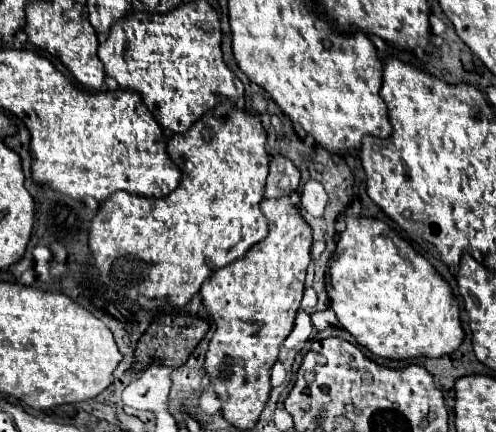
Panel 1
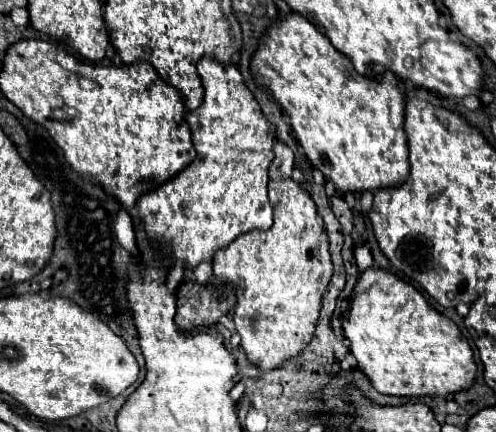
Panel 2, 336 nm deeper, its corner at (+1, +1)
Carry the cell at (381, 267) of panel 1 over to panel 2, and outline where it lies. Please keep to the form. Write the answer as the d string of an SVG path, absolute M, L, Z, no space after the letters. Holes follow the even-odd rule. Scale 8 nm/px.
M367 268L359 274L349 310L343 320L343 332L345 338L351 342L349 350L357 358L359 368L365 372L365 376L381 394L447 396L451 392L465 390L473 384L477 366L473 362L473 352L467 338L453 324L453 320L437 312L417 288L413 288L411 284L407 284L403 278L399 278L389 270Z

